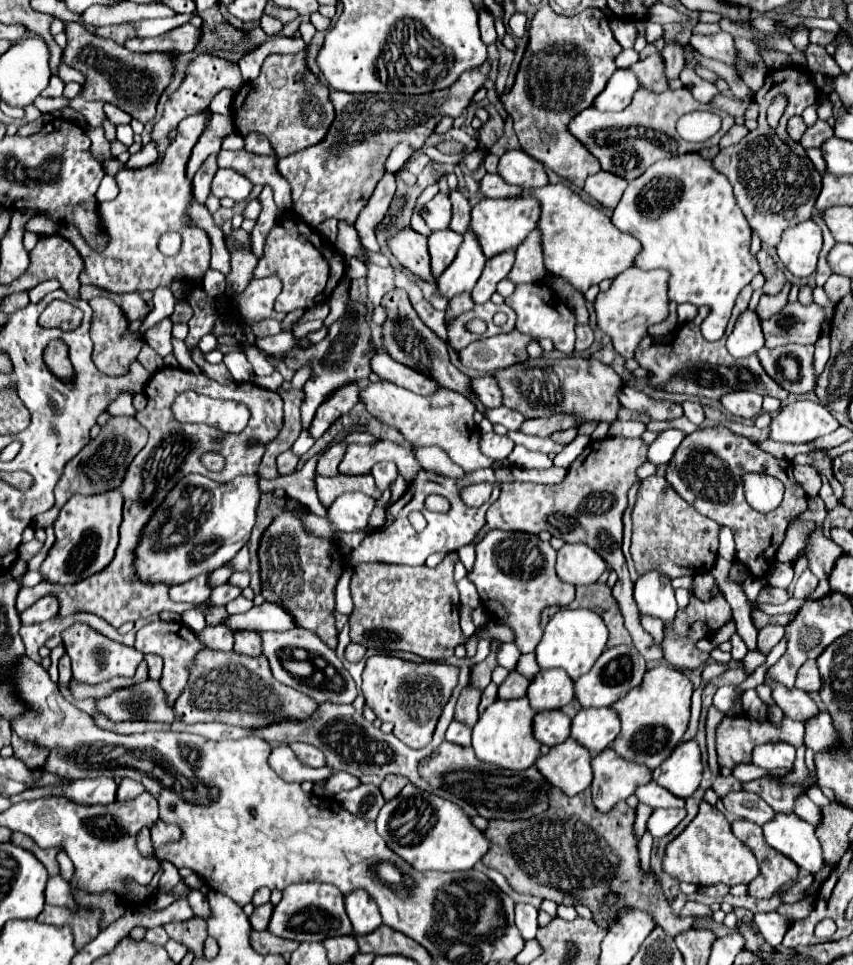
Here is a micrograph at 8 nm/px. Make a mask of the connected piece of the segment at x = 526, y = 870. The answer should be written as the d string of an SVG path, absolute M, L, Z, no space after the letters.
M590 787L578 793L576 797L564 795L560 789L552 789L550 793L550 807L540 817L532 817L530 821L490 821L486 829L486 837L492 841L492 849L484 855L482 863L486 867L492 867L500 871L510 887L518 893L536 895L542 899L552 899L556 903L584 903L590 907L594 915L594 923L600 927L608 927L608 921L616 915L614 907L606 907L604 899L610 893L616 893L620 897L620 907L640 907L654 913L658 925L670 933L676 935L688 927L692 927L690 917L680 917L672 911L670 903L666 903L666 897L660 887L660 879L654 871L642 871L640 869L640 855L638 855L638 841L634 835L634 819L636 809L628 807L626 801L620 801L612 811L600 813L590 797Z

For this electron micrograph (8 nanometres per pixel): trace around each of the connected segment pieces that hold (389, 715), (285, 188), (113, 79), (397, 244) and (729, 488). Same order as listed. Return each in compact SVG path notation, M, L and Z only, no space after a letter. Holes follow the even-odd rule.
M372 655L362 673L362 693L376 717L394 723L394 735L412 749L422 749L432 739L442 707L458 683L458 667L444 663L410 663L390 655Z
M244 149L240 151L220 151L218 153L218 167L228 167L252 181L252 185L272 187L274 201L280 211L288 211L292 205L290 199L290 185L278 171L278 157L274 155L252 155Z
M66 23L66 49L62 51L62 61L68 67L82 71L88 81L82 87L82 95L88 101L104 101L120 107L122 111L130 113L132 117L148 123L156 113L156 103L162 91L170 83L172 75L172 55L150 55L150 53L128 53L118 43L90 35L76 23Z
M404 229L400 233L396 233L388 243L392 253L396 255L396 259L408 269L412 271L418 279L428 281L428 283L436 283L436 279L432 277L430 271L430 255L428 255L428 239L418 235L412 229Z
M702 429L692 435L686 435L682 445L678 447L674 459L666 471L668 483L676 489L676 493L690 503L698 513L716 521L718 525L730 527L736 541L736 561L742 563L752 577L764 577L768 573L768 551L772 545L772 557L784 541L784 531L800 513L806 511L806 493L802 485L794 479L792 463L786 459L776 459L770 453L758 449L750 439L742 435L734 435L728 429ZM744 473L768 473L780 479L786 487L782 503L770 511L760 513L752 509L744 499L742 475Z

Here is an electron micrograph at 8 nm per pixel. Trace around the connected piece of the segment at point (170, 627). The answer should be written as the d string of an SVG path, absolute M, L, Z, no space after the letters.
M152 621L148 625L144 625L138 633L136 633L136 645L138 651L142 653L156 653L164 659L164 673L160 679L162 689L166 691L168 697L168 705L174 705L176 697L180 695L180 689L184 689L186 685L186 677L188 677L188 667L194 661L194 655L204 649L204 645L196 639L196 635L182 623L166 623L166 621Z

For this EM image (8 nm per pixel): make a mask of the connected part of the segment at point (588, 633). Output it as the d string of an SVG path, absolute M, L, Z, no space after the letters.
M560 609L546 625L544 637L536 647L536 659L540 669L564 669L572 679L588 673L596 663L596 657L604 653L608 641L608 629L600 615L590 609Z

